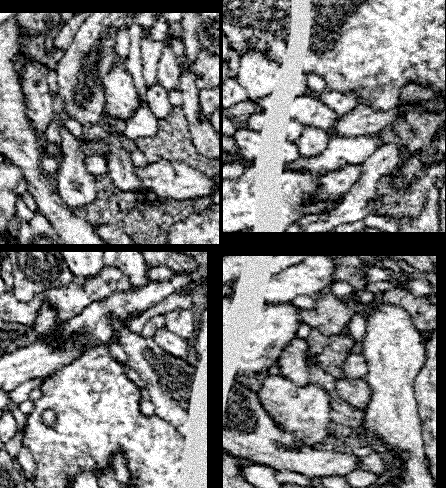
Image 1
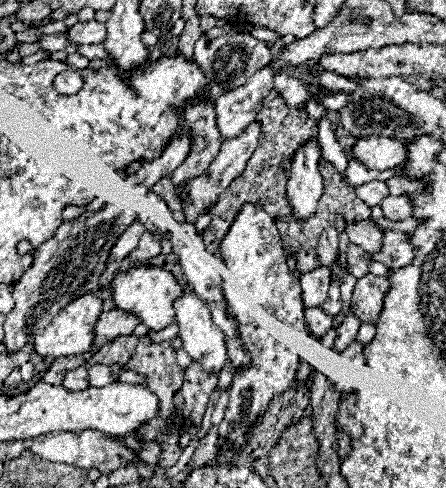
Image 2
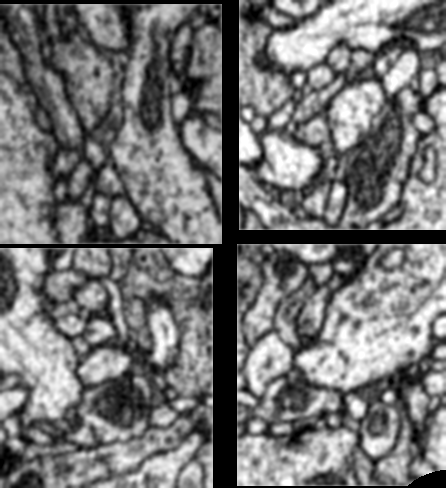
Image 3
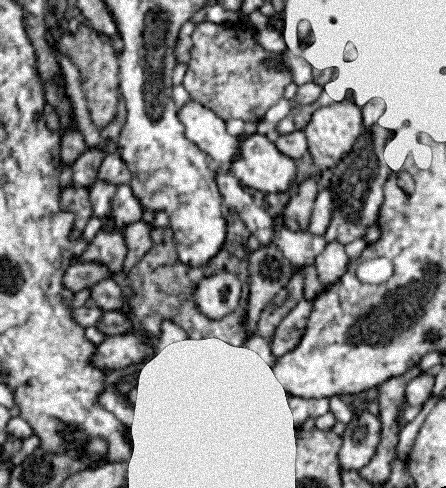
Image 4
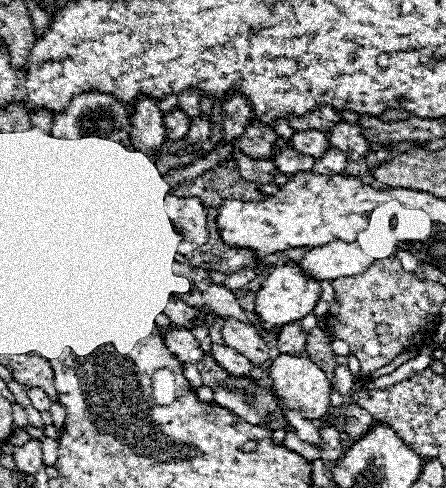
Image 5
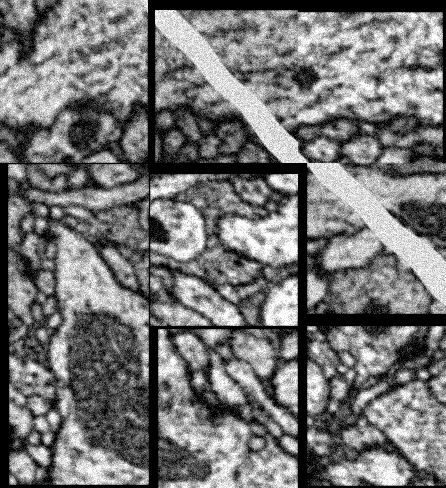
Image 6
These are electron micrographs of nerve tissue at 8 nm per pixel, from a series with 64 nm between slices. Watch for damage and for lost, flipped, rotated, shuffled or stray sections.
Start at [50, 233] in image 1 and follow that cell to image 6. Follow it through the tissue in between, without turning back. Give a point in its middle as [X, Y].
[45, 279]

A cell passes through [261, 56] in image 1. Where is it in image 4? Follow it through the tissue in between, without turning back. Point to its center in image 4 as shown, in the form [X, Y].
[73, 199]

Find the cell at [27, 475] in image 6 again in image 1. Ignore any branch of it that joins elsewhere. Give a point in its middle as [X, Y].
[5, 426]

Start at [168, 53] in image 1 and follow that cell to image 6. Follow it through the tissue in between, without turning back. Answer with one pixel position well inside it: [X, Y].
[185, 122]

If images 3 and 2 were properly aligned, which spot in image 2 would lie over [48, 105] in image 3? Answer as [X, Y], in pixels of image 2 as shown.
[333, 451]

